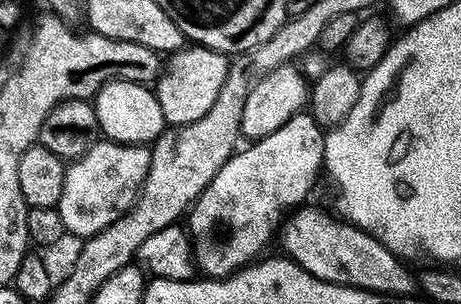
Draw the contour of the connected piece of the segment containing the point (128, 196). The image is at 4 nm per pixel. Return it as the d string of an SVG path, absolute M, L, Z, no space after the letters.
M98 139L78 160L66 167L63 194L59 194L56 209L70 237L88 238L111 226L125 215L137 200L137 193L147 178L151 166L152 147L143 144L120 144Z

